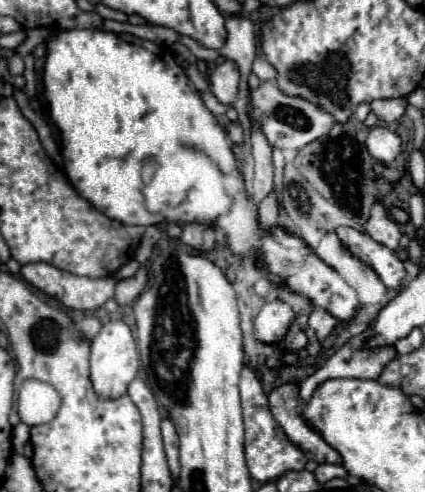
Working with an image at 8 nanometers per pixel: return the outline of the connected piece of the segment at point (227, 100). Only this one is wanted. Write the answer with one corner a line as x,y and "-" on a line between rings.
224,61
216,65
216,69
210,73
210,91
216,95
216,99
224,105
232,105
238,91
238,69
232,61

